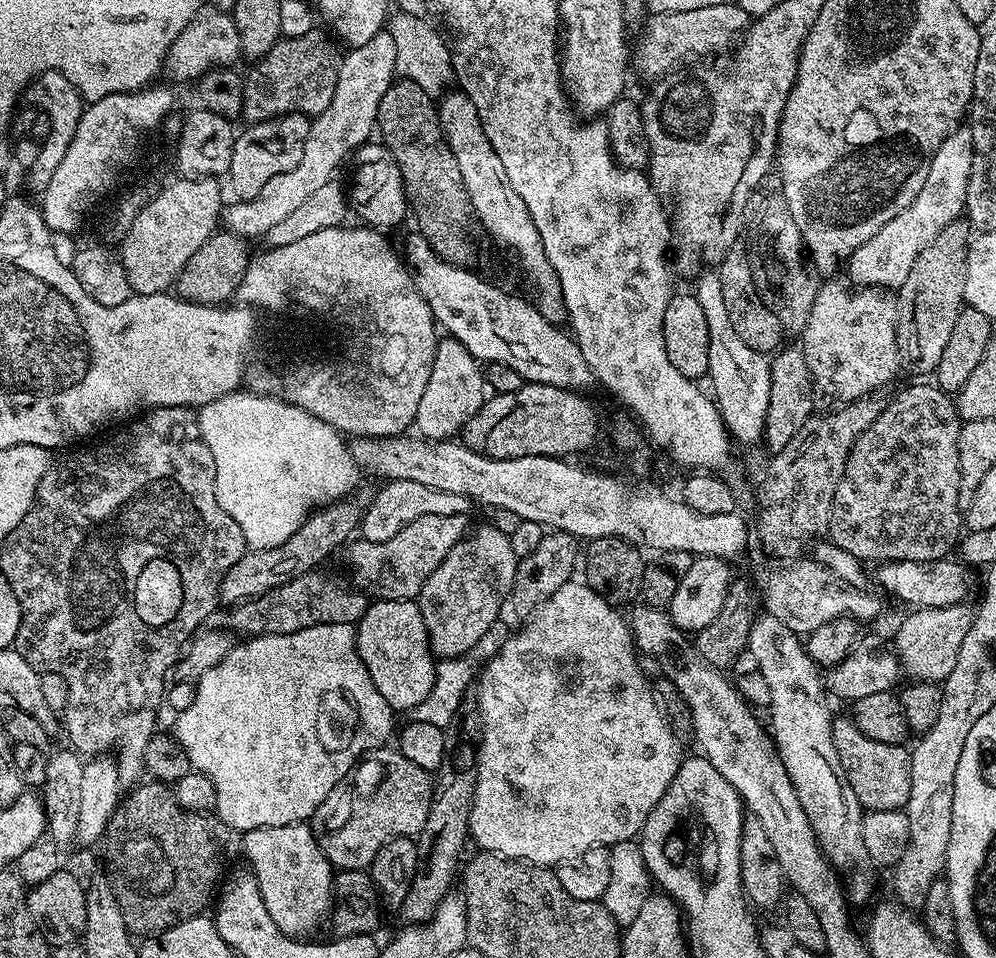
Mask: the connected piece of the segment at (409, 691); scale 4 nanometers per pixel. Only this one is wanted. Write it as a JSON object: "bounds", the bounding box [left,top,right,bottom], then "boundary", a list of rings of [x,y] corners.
{"bounds":[355,599,437,713],"boundary":[[[373,599],[355,629],[356,652],[370,674],[370,682],[374,682],[378,694],[386,698],[393,713],[411,713],[430,694],[437,663],[419,603],[416,600]]]}

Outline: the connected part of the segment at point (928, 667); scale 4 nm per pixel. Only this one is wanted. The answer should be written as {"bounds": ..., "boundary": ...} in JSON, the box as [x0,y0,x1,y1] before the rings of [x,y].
{"bounds":[894,603,973,684],"boundary":[[[967,603],[950,604],[941,608],[917,608],[896,628],[894,651],[900,659],[903,675],[909,681],[921,684],[940,684],[954,670],[962,638],[972,625],[973,609]]]}

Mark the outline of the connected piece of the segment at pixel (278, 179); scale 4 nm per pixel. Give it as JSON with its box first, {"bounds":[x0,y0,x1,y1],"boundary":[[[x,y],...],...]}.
{"bounds":[222,30,396,238],"boundary":[[[387,30],[374,35],[363,46],[349,49],[340,61],[338,80],[329,106],[309,123],[302,162],[298,162],[294,170],[270,178],[255,200],[236,200],[229,208],[227,205],[222,216],[223,223],[228,223],[225,224],[227,231],[245,238],[262,238],[321,186],[333,183],[335,176],[332,175],[343,158],[355,153],[359,146],[369,141],[368,136],[373,135],[378,103],[395,79],[396,62],[394,38]]]}

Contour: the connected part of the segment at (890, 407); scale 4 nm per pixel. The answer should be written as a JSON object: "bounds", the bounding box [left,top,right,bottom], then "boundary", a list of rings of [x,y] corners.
{"bounds":[827,383,962,562],"boundary":[[[912,383],[916,384],[902,389],[892,401],[889,399],[882,414],[878,414],[875,422],[856,437],[844,476],[832,499],[827,535],[831,543],[854,554],[854,558],[861,562],[943,560],[951,553],[948,552],[951,548],[953,551],[957,547],[962,536],[962,509],[958,502],[958,438],[962,421],[949,393],[931,383]]]}

